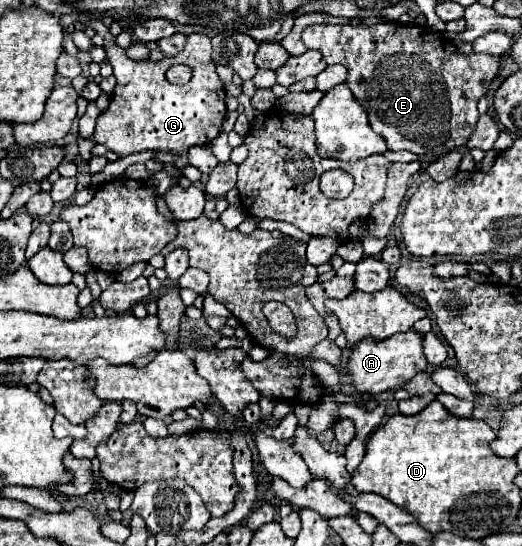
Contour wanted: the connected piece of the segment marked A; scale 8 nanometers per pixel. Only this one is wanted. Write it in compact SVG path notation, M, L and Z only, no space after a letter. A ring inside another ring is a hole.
M406 331L392 335L388 339L376 341L376 339L362 339L352 347L350 359L346 363L350 385L356 393L352 395L378 395L382 391L398 389L406 381L410 381L416 373L424 371L428 367L426 357L422 355L422 335L416 331Z

